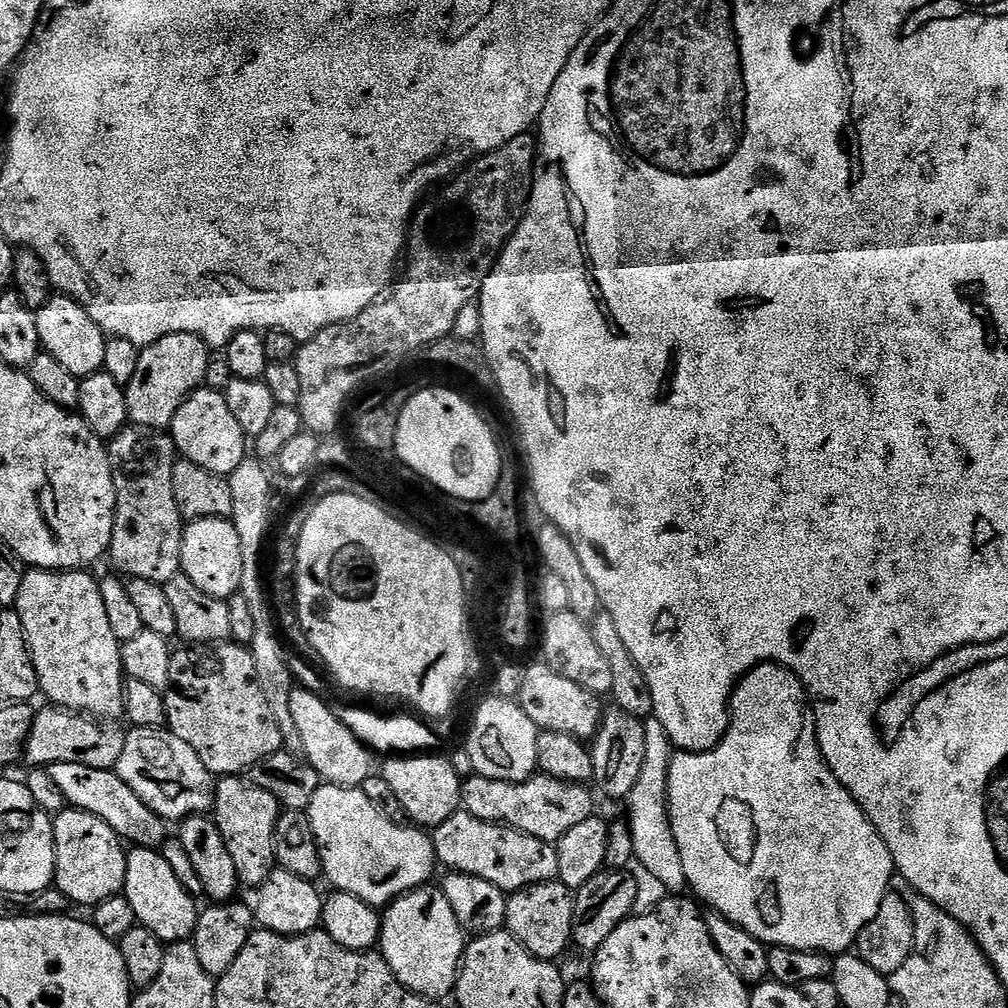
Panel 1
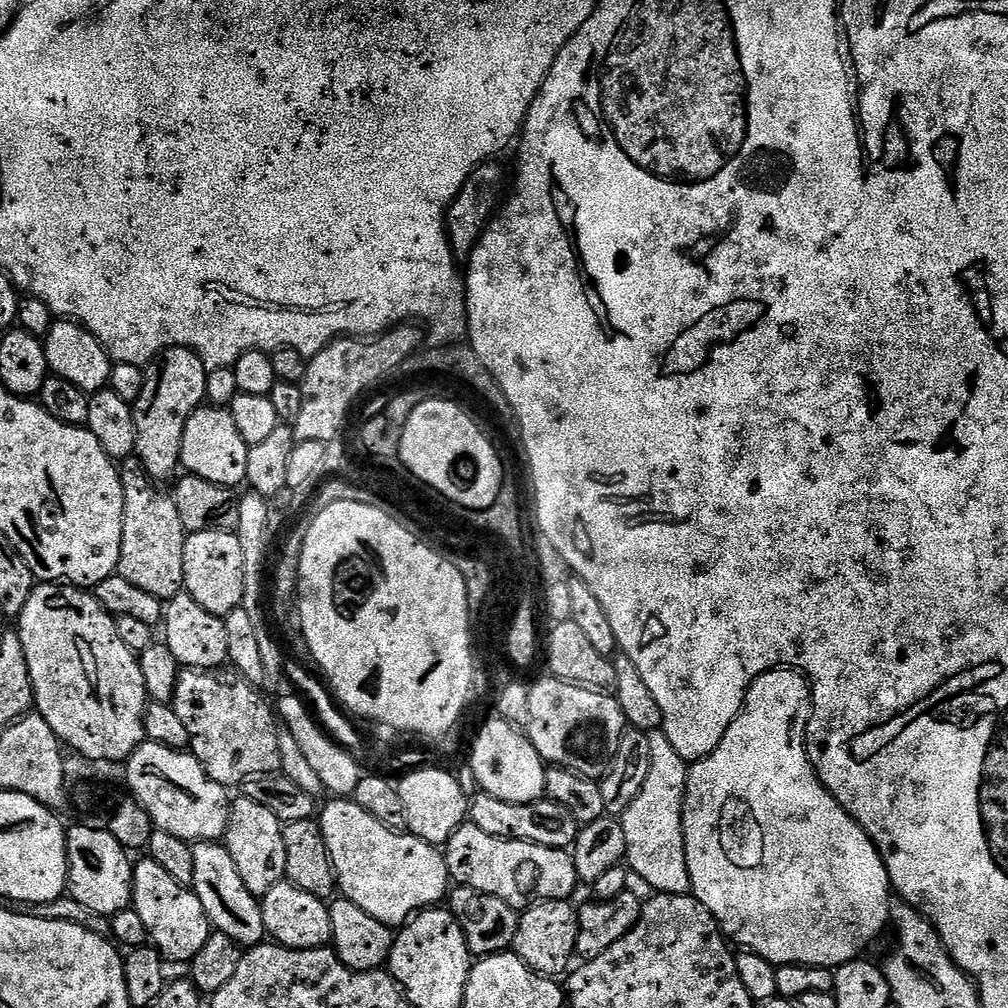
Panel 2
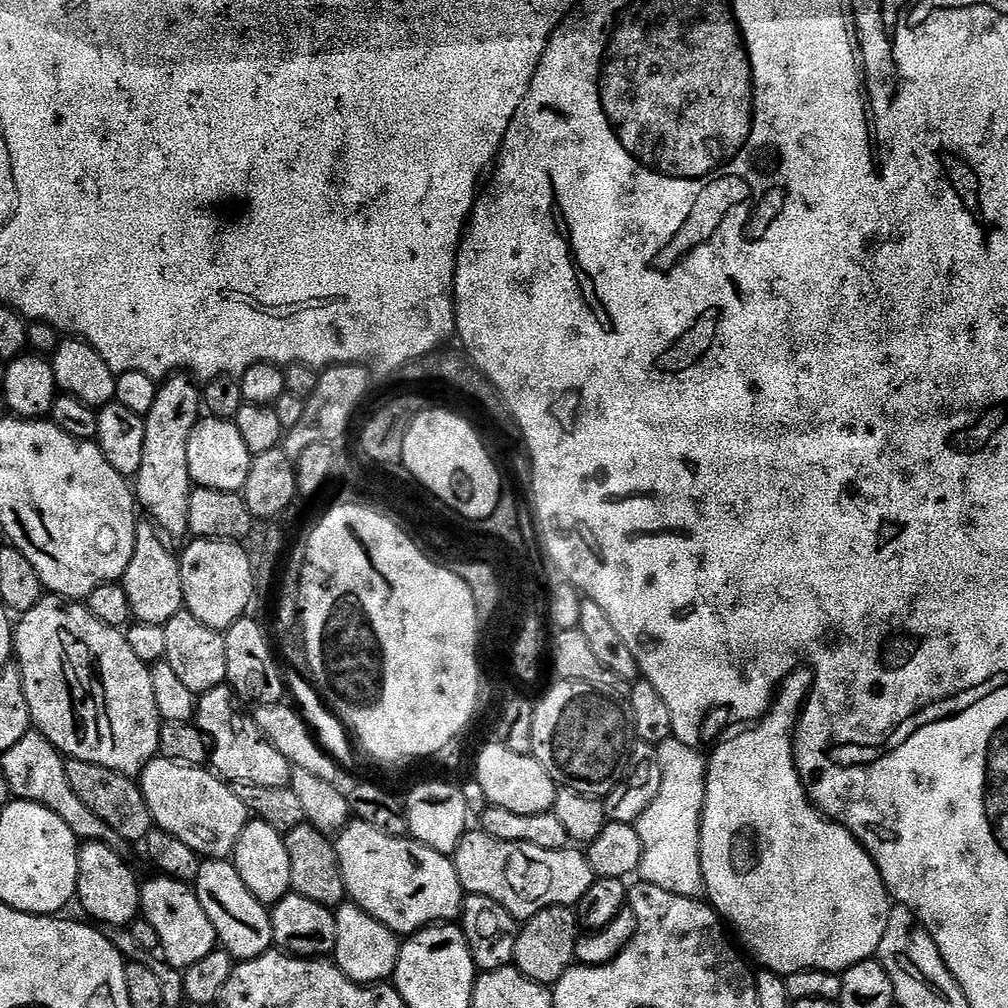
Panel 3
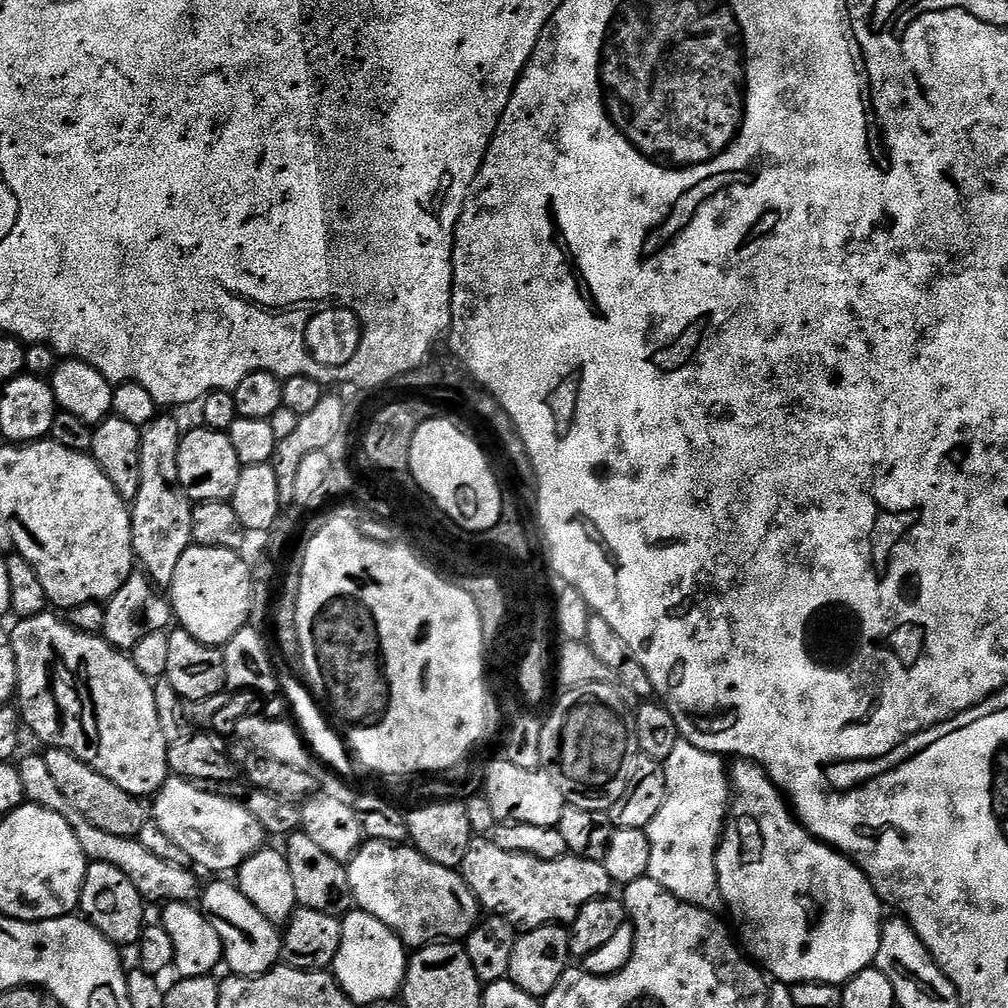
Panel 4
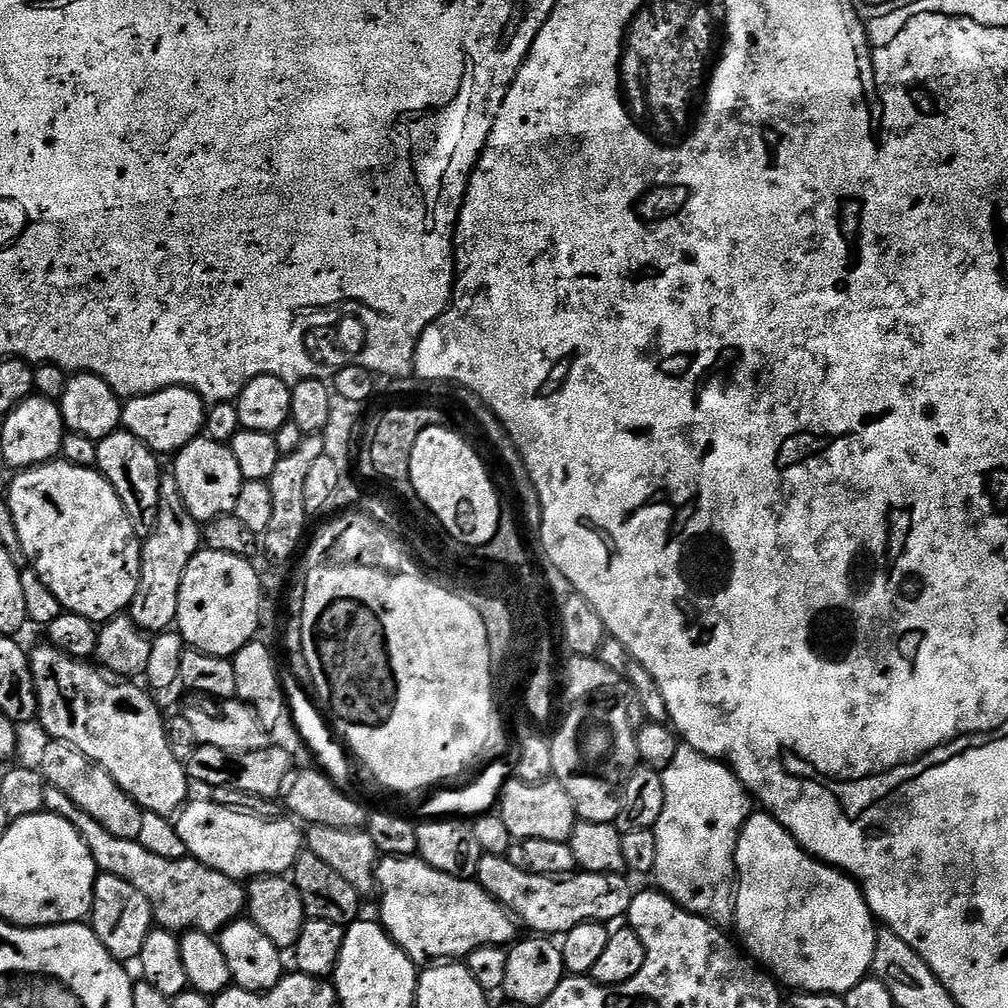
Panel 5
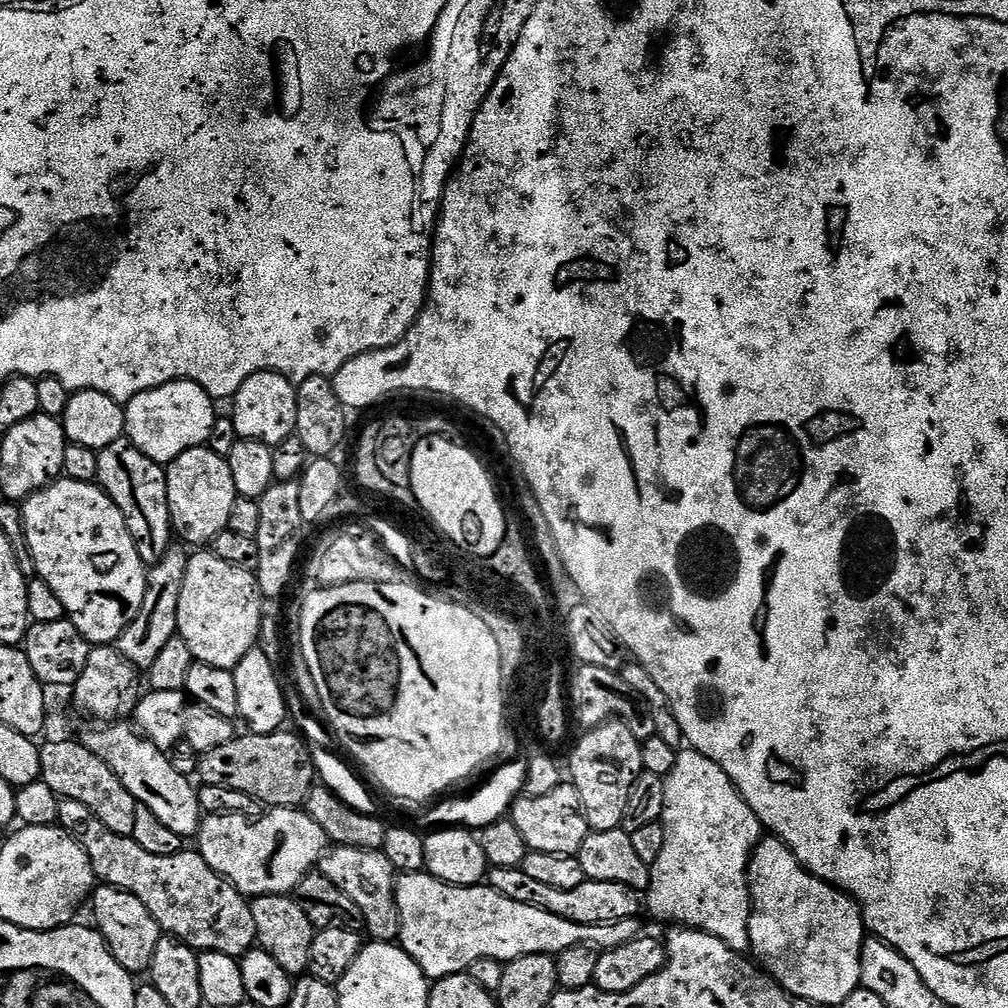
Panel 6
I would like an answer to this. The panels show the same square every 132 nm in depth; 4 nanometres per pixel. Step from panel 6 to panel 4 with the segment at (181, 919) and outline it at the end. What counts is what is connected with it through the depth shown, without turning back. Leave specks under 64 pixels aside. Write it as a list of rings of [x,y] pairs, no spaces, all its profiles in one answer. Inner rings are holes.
[[[43,755],[23,756],[19,757],[18,767],[25,791],[25,801],[66,818],[70,830],[74,830],[74,838],[78,838],[78,846],[82,846],[89,861],[118,866],[118,870],[122,870],[122,874],[126,874],[126,878],[134,882],[134,890],[138,890],[138,894],[144,897],[145,901],[192,902],[197,899],[202,884],[196,881],[191,867],[183,868],[174,862],[162,862],[162,858],[150,854],[150,850],[146,850],[146,846],[142,846],[138,838],[118,838],[118,834],[106,834],[106,830],[98,830],[98,826],[93,826],[84,815],[74,810],[74,806],[70,806],[70,802],[66,802],[66,797],[58,790],[58,785],[46,767]]]

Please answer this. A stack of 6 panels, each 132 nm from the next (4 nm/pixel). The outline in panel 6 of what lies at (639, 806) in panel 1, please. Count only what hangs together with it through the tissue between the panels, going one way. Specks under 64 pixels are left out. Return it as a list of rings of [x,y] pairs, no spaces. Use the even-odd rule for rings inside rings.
[[[684,750],[679,753],[674,762],[674,770],[670,770],[670,774],[664,781],[666,786],[666,806],[662,823],[666,830],[666,846],[662,846],[662,854],[658,854],[656,861],[651,864],[652,880],[646,889],[646,908],[653,912],[660,920],[673,920],[671,923],[676,926],[686,928],[696,928],[700,932],[709,932],[714,934],[714,938],[722,938],[722,942],[726,942],[726,946],[730,946],[741,954],[747,953],[752,947],[750,942],[750,918],[752,917],[752,895],[748,893],[748,863],[752,860],[752,852],[762,839],[762,825],[760,820],[754,814],[754,810],[750,810],[750,806],[742,798],[740,791],[734,786],[734,782],[730,782],[730,778],[722,770],[722,766],[718,766],[710,758],[706,758],[700,752]]]

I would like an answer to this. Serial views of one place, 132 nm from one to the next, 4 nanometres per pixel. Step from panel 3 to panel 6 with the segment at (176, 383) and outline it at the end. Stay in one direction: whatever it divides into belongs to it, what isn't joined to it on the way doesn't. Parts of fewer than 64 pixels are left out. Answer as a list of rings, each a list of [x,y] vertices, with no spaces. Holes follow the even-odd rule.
[[[173,546],[167,554],[148,568],[148,585],[146,586],[146,598],[142,598],[142,610],[138,610],[138,618],[122,630],[118,647],[120,653],[131,662],[137,670],[147,670],[154,666],[158,654],[166,647],[170,638],[178,635],[178,598],[182,598],[182,582],[186,578],[186,566],[189,553],[183,547]]]

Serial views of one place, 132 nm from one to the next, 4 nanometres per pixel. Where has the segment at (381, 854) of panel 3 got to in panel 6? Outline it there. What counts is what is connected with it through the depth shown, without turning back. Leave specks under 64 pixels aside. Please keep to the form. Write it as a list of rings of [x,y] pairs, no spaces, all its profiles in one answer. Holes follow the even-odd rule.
[[[426,870],[397,875],[396,901],[400,915],[398,943],[406,954],[410,954],[410,958],[414,958],[414,962],[418,962],[424,975],[432,982],[447,976],[459,976],[467,973],[468,968],[474,966],[474,962],[478,962],[478,958],[494,958],[501,962],[517,960],[526,954],[542,954],[555,958],[562,950],[570,950],[570,946],[579,944],[590,944],[597,950],[617,948],[626,942],[635,940],[642,932],[639,919],[619,920],[609,924],[570,922],[570,918],[550,914],[550,910],[545,908],[530,906],[526,902],[514,902],[514,898],[506,898],[487,886],[463,888],[447,884],[434,878]]]

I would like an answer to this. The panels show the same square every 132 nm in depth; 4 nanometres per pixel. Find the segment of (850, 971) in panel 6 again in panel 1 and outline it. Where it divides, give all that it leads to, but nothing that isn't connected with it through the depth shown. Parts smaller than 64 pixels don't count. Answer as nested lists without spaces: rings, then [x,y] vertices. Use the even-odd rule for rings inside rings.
[[[760,664],[737,684],[732,693],[728,729],[716,747],[709,752],[677,751],[673,755],[668,771],[668,817],[674,830],[674,838],[678,842],[678,854],[682,854],[688,888],[696,891],[695,899],[705,905],[708,903],[715,915],[725,916],[730,922],[742,926],[746,934],[754,934],[754,938],[761,940],[765,946],[825,954],[847,953],[855,945],[862,930],[878,917],[878,908],[893,887],[894,865],[886,842],[882,842],[878,830],[866,818],[858,802],[854,802],[842,782],[834,778],[818,746],[816,717],[812,715],[810,697],[797,676],[779,664]]]

